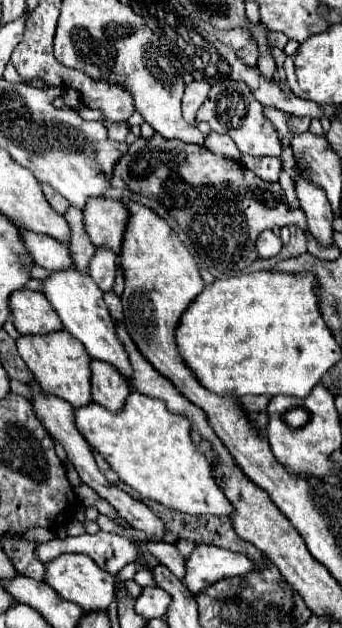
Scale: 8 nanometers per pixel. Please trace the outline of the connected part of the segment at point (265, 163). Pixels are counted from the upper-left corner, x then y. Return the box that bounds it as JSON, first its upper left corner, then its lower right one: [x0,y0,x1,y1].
[239,155,281,181]

